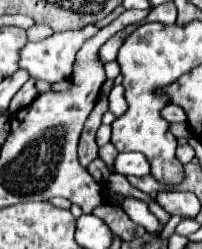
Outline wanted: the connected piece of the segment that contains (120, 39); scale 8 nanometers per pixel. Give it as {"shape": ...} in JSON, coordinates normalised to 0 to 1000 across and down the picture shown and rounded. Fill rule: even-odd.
{"shape":[[[644,100],[644,108],[624,108],[624,116],[604,116],[604,124],[584,124],[574,141],[554,141],[505,189],[495,189],[495,245],[515,245],[515,253],[545,253],[545,245],[564,245],[574,237],[574,213],[584,213],[584,197],[594,197],[594,181],[614,173],[614,157],[673,116],[683,100]]]}

